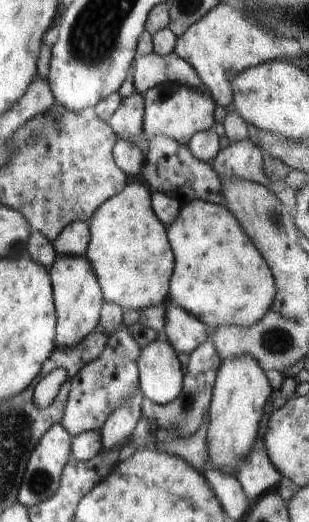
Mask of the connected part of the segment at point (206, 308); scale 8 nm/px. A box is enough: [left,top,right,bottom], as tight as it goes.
[167,200,275,327]

